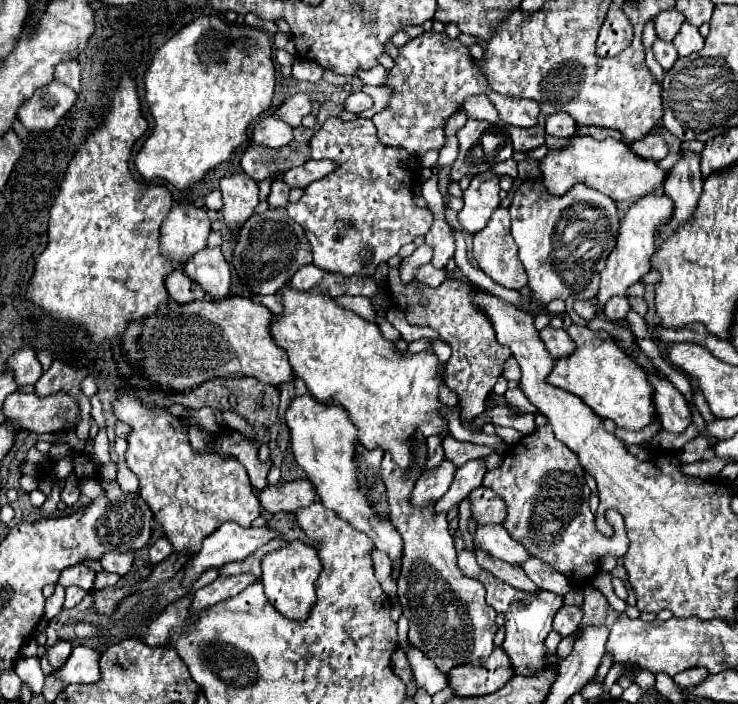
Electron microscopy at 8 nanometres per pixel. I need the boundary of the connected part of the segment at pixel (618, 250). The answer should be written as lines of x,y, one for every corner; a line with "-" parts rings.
664,194
644,196
628,208
626,216
620,222
620,234
618,234
616,248
608,256
606,268
600,272
600,290
596,294
596,300
598,300
600,308
612,296
626,296
626,290
632,284
640,282
640,278
646,272
650,272
650,258
656,252
654,234
656,234
656,228
668,218
668,214
672,214
672,200
668,200
668,196
664,196

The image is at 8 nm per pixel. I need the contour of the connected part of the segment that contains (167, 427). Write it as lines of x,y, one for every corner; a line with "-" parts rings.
124,390
112,402
112,412
120,422
130,426
128,434
128,450
126,450
126,466
140,480
140,496
150,506
156,522
162,526
164,534
172,542
174,550
190,548
190,552
198,552
202,540
220,526
220,522
232,520
240,526
248,528
252,520
260,516
260,502
252,492
252,484
248,480
246,468
236,462
232,456
220,456
216,450
194,450
188,440
188,426
182,424
182,418
176,418
162,406
146,406
132,392

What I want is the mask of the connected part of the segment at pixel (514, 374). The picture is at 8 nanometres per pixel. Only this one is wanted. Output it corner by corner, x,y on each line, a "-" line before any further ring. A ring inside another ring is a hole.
508,358
504,364
504,378
506,380
520,380
520,366
516,358

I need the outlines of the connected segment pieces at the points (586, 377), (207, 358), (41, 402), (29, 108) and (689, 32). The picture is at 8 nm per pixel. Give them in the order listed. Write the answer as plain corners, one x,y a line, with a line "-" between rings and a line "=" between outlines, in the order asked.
570,324
566,332
576,348
572,354
554,362
546,382
580,396
598,416
610,418
622,428
642,430
648,426
656,412
652,404
652,386
648,384
644,370
616,346
608,332
592,332
586,326
576,324
=
234,296
224,302
202,300
190,304
176,304
170,300
168,306
164,304
164,308
156,312
156,316
146,318
140,324
128,326
128,332
124,332
124,350
128,360
132,364
138,364
152,382
164,384
176,392
190,390
210,380
212,376
226,378
232,374
256,374
254,376
256,380
278,388
286,382
292,382
294,372
292,366
288,364
284,348
280,348
270,334
272,318
274,314
268,308
264,308
260,302
254,302
250,298
240,298
240,296
=
22,390
10,394
2,408
8,422
34,434
58,432
70,422
78,422
78,404
64,394
40,398
=
54,80
52,84
36,90
34,96
20,106
18,120
28,132
50,132
70,112
74,100
76,94
66,84
=
684,22
684,24
680,26
676,38
674,38
674,46
676,46
676,50
678,50
678,56
680,56
680,58
686,58
686,56
702,50
704,38
700,36
700,32
698,32
696,26

